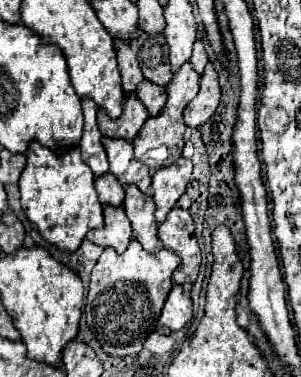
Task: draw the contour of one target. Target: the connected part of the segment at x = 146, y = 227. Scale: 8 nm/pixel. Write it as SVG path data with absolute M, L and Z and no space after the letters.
M126 186L126 200L124 200L126 216L132 222L134 238L142 244L148 252L158 252L158 222L154 220L154 200L140 192L136 186Z

